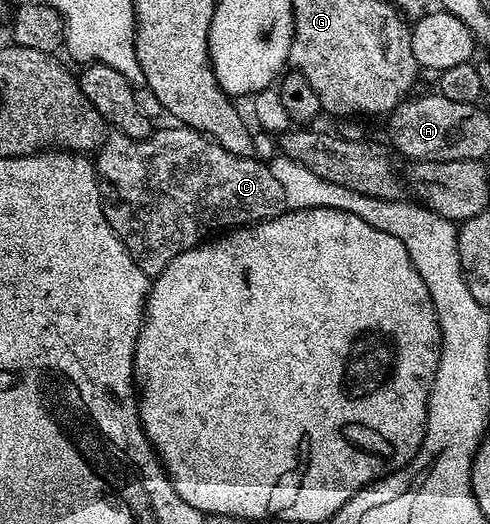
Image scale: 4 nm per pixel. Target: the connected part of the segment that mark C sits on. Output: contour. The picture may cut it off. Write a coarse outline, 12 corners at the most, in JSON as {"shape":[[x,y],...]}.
{"shape":[[198,130],[107,133],[104,216],[148,276],[288,209],[265,161]]}

